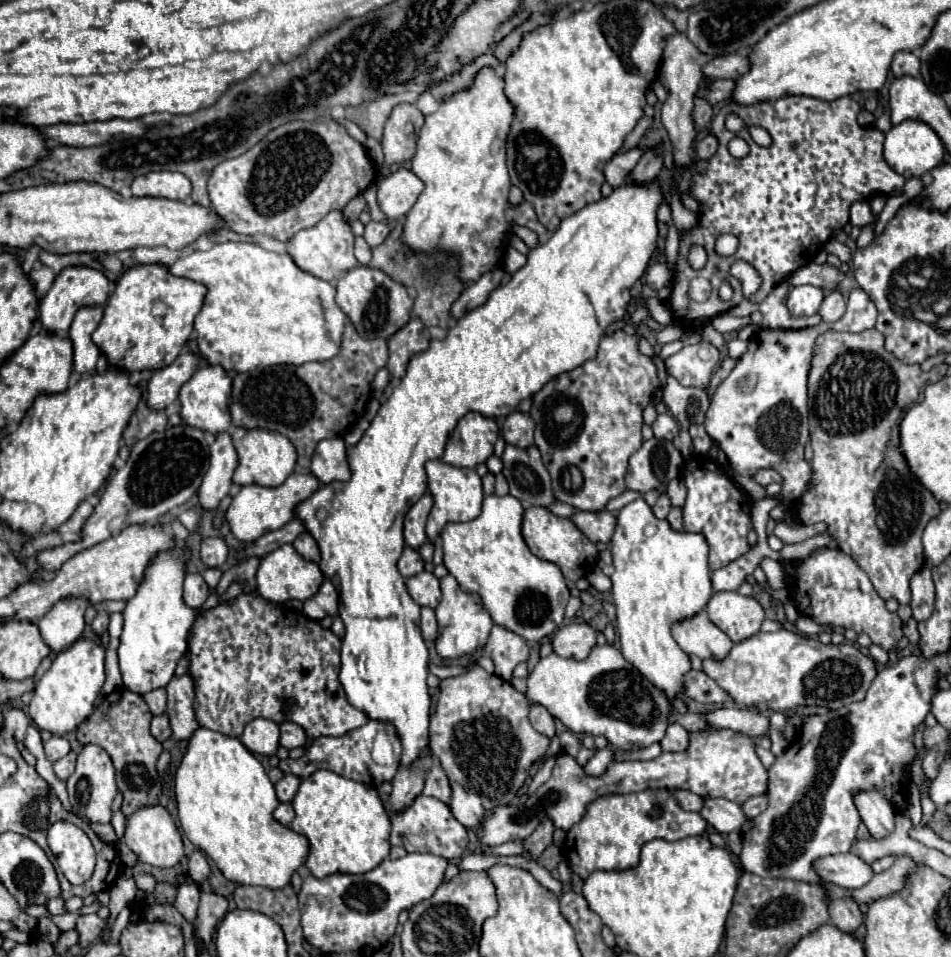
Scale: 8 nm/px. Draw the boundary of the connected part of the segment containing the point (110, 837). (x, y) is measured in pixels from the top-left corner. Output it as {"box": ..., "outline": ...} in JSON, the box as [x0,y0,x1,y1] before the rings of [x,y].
{"box":[88,823,117,845],"outline":[[[88,823],[95,833],[107,844],[114,845],[117,842],[115,831],[110,823],[98,824]]]}

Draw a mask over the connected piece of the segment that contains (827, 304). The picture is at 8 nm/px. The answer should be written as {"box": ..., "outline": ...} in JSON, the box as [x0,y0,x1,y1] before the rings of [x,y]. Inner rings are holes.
{"box":[820,291,846,321],"outline":[[[832,291],[822,301],[822,307],[820,307],[822,321],[838,321],[844,315],[844,311],[846,311],[846,301],[844,301],[844,297],[838,291]]]}

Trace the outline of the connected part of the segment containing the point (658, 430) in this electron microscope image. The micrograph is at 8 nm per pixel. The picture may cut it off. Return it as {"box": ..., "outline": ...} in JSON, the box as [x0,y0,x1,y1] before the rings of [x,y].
{"box":[652,413,678,441],"outline":[[[664,413],[664,415],[658,415],[658,419],[652,423],[652,431],[656,439],[674,441],[678,437],[678,423],[674,421],[672,415]]]}

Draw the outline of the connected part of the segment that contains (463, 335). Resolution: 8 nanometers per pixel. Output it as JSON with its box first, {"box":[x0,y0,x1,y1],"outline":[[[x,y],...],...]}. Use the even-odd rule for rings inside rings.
{"box":[296,179,664,767],"outline":[[[652,179],[650,183],[626,181],[624,185],[614,187],[608,197],[602,197],[600,201],[588,203],[586,207],[582,207],[580,211],[576,211],[574,215],[562,219],[562,223],[552,233],[552,237],[544,245],[538,245],[538,247],[534,247],[528,253],[528,263],[522,269],[518,269],[506,285],[500,285],[498,289],[494,289],[490,293],[486,305],[482,305],[482,307],[478,307],[474,311],[468,311],[462,319],[458,319],[456,325],[450,327],[450,333],[448,333],[448,339],[446,341],[432,341],[430,347],[424,353],[418,353],[418,355],[414,355],[410,359],[408,371],[406,371],[404,379],[400,381],[400,385],[394,389],[394,393],[388,397],[388,401],[380,407],[378,415],[370,421],[370,427],[366,429],[364,437],[354,447],[348,449],[348,463],[350,463],[350,471],[352,471],[350,481],[346,481],[346,483],[334,481],[334,483],[328,483],[328,485],[320,485],[320,489],[312,497],[308,497],[306,501],[302,501],[296,507],[296,517],[304,521],[306,529],[312,533],[312,537],[316,539],[316,543],[320,547],[320,553],[322,553],[320,569],[326,575],[326,579],[330,579],[336,585],[338,595],[340,595],[340,601],[344,605],[340,609],[340,619],[344,621],[344,627],[346,627],[346,635],[342,639],[340,683],[342,683],[344,691],[346,691],[346,699],[348,699],[348,703],[352,707],[356,707],[358,711],[364,711],[368,715],[368,719],[390,723],[390,725],[396,727],[398,737],[402,741],[402,759],[400,759],[400,765],[402,767],[410,767],[410,763],[414,763],[414,759],[418,759],[418,755],[422,755],[422,751],[428,751],[430,749],[430,731],[428,731],[428,725],[430,725],[430,695],[428,695],[428,685],[426,685],[426,677],[428,677],[428,649],[426,649],[424,639],[422,639],[422,633],[420,633],[420,605],[416,605],[414,599],[408,595],[406,585],[404,585],[404,577],[398,573],[398,567],[396,567],[396,561],[398,561],[398,557],[402,555],[402,549],[404,549],[404,537],[402,537],[404,515],[408,513],[408,509],[428,489],[424,463],[430,461],[430,459],[440,459],[442,457],[442,451],[446,449],[446,443],[450,439],[450,431],[454,431],[458,419],[462,415],[466,415],[468,411],[482,413],[484,417],[494,417],[494,415],[506,417],[506,415],[514,413],[516,405],[522,399],[532,397],[552,377],[558,377],[560,373],[578,367],[588,357],[594,357],[594,351],[598,349],[598,343],[604,337],[606,329],[614,321],[624,319],[624,315],[628,313],[628,305],[632,301],[630,289],[632,289],[632,285],[638,279],[642,279],[646,275],[648,263],[652,261],[652,257],[654,257],[654,253],[658,249],[658,245],[656,245],[656,241],[658,241],[658,219],[656,219],[656,213],[658,213],[658,207],[662,203],[664,203],[664,193],[662,193],[662,185],[660,185],[658,179]],[[320,507],[324,507],[324,509],[330,511],[330,515],[328,515],[328,519],[324,523],[316,519],[316,509],[320,509]]]}

